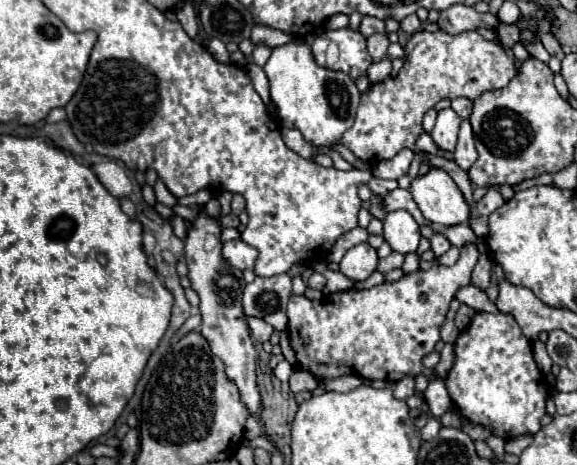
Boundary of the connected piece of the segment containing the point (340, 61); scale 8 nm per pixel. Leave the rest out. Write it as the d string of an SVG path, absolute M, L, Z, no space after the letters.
M347 27L347 29L327 31L321 37L317 37L311 43L311 53L313 53L315 63L321 65L321 67L327 67L325 51L327 51L329 43L335 43L339 47L339 57L331 65L333 71L343 71L351 79L357 79L357 77L361 77L361 75L367 73L367 69L373 63L373 59L367 53L365 37L359 35L359 31L353 31L353 29Z

